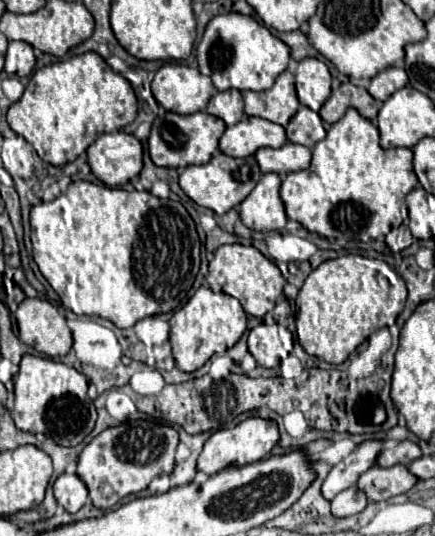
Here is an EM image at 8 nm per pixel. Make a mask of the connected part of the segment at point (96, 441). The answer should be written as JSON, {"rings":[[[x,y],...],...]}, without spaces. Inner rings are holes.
{"rings":[[[155,419],[127,421],[117,427],[109,427],[103,433],[99,433],[97,437],[93,437],[93,441],[79,455],[77,475],[87,485],[93,505],[99,509],[109,509],[119,499],[147,489],[147,485],[155,477],[169,475],[175,467],[177,443],[179,443],[179,435],[167,423],[161,423]],[[101,481],[111,483],[113,497],[101,495],[101,491],[99,491]]]}

